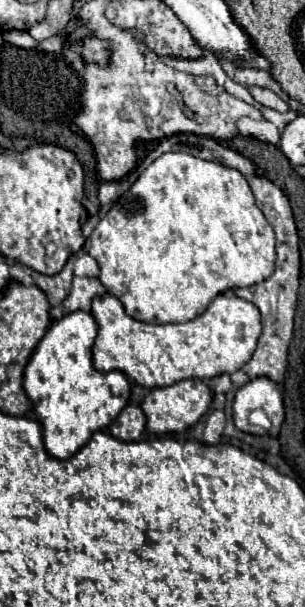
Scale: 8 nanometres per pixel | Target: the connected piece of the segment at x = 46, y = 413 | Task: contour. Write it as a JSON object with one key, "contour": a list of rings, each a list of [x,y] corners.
{"contour":[[[82,310],[66,314],[62,320],[50,324],[50,328],[46,330],[44,338],[38,342],[24,370],[24,392],[32,402],[36,420],[42,424],[44,446],[48,454],[58,460],[68,460],[70,456],[74,456],[92,438],[94,432],[106,428],[116,418],[116,414],[120,414],[120,410],[128,404],[130,398],[130,382],[124,372],[100,374],[98,370],[94,370],[90,348],[94,344],[96,332],[98,326],[92,314]]]}

